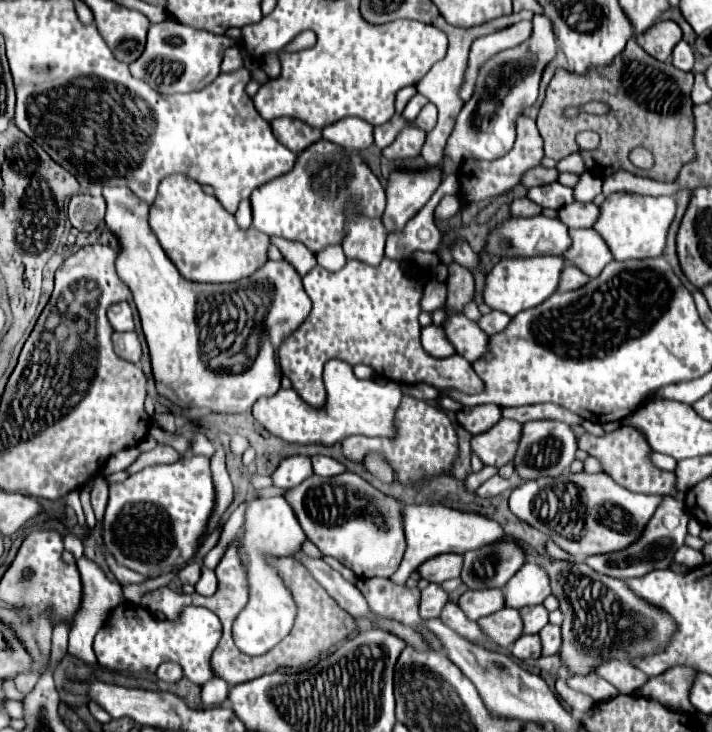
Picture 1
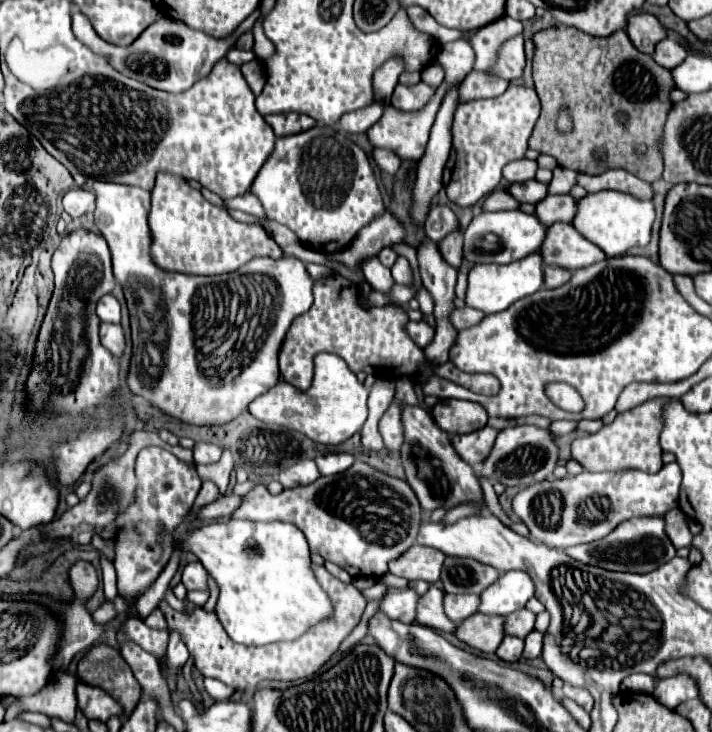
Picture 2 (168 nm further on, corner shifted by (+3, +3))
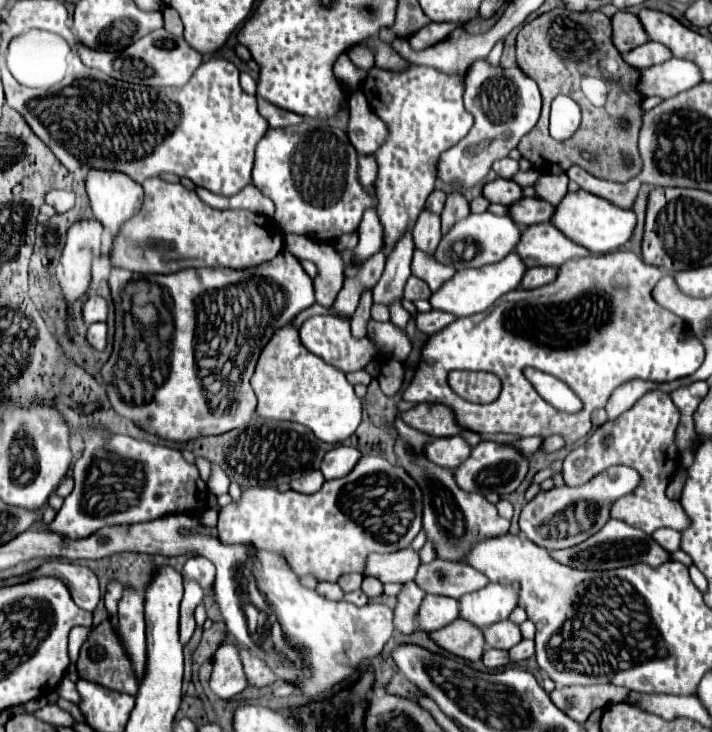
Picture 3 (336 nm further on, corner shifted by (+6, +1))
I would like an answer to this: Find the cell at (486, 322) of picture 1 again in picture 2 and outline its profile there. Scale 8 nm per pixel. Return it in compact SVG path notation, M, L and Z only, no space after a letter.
M464 307L464 309L456 309L450 319L452 319L452 325L454 325L456 329L468 329L468 327L480 323L484 317L486 317L486 315L484 315L482 311L476 311L476 309L472 309L472 307Z

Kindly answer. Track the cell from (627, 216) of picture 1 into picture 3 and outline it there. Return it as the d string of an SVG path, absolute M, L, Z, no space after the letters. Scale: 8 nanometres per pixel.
M579 189L575 193L567 193L561 199L561 203L553 211L551 223L557 225L557 229L561 229L561 233L565 233L565 237L569 237L571 241L577 241L581 247L589 249L595 255L603 255L613 249L619 249L623 243L629 241L635 227L635 213L631 209L621 209L609 203L603 197Z

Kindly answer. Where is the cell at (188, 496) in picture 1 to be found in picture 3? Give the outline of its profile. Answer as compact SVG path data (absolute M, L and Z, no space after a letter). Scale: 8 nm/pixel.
M125 589L125 595L119 603L119 633L127 643L127 653L141 683L141 673L145 673L145 621L141 593Z

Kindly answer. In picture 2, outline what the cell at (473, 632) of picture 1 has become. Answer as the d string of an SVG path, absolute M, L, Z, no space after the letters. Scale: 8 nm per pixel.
M434 585L428 589L426 595L422 595L420 605L418 605L418 613L416 613L416 621L420 625L426 625L430 629L438 629L438 631L446 631L446 633L454 633L456 631L456 623L452 623L452 619L448 619L448 615L444 613L444 591L436 589Z

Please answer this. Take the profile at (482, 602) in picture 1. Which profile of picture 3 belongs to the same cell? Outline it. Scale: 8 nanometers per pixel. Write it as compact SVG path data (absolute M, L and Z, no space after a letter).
M427 595L421 601L421 609L417 611L417 625L421 631L435 631L459 617L459 603L451 597L441 595Z

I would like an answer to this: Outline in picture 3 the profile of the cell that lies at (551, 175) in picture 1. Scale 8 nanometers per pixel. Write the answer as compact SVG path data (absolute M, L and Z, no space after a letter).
M505 157L505 159L493 163L493 171L503 179L511 179L519 171L519 163L515 159L511 159L511 157Z

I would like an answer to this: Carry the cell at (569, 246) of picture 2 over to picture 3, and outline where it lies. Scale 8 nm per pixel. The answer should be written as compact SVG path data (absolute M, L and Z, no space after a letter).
M541 223L525 227L525 233L521 235L521 245L517 245L517 255L525 261L527 267L559 267L571 259L587 257L589 251L567 239L551 223Z

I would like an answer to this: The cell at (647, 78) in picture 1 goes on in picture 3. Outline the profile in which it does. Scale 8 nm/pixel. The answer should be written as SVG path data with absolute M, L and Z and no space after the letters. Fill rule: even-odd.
M557 7L549 13L539 15L537 19L529 21L523 25L523 29L517 35L517 43L515 43L515 55L517 55L517 65L531 77L537 81L541 95L543 95L543 111L541 111L541 119L537 121L537 125L523 137L523 141L519 143L519 153L531 161L533 169L537 173L565 173L571 165L581 165L585 171L589 171L591 175L599 177L599 179L607 179L607 181L615 181L615 183L625 183L631 177L635 177L641 171L641 159L639 159L639 151L637 151L637 133L641 129L641 109L639 103L643 101L643 97L635 91L637 79L639 79L639 71L629 67L623 59L621 53L615 49L615 45L611 43L611 19L601 13L601 11L593 11L593 13L573 13L567 11L565 7ZM593 75L593 77L601 77L607 85L607 101L603 107L595 107L591 105L583 95L581 95L581 79ZM557 95L569 95L573 101L577 101L577 105L581 107L583 119L579 129L575 131L573 137L565 139L565 141L555 141L549 135L549 107L551 101ZM581 151L589 151L591 159L585 161L581 157ZM625 155L633 159L633 165L625 165Z

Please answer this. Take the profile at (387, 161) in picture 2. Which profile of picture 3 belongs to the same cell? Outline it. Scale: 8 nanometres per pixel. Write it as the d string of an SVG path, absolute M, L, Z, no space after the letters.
M361 155L359 157L359 169L357 169L357 179L361 181L363 187L371 187L377 177L377 163L373 155Z

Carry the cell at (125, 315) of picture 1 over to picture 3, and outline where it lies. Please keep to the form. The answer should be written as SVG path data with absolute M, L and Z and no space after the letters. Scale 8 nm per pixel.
M89 295L81 309L83 321L85 323L95 323L95 321L105 321L107 319L107 303L99 295Z

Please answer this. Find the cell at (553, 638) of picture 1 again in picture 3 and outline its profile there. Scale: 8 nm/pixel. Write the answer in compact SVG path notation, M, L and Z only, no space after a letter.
M523 639L519 645L515 645L513 649L509 649L511 663L525 661L525 659L529 659L533 653L535 653L535 643L533 643L533 641L527 641L527 639Z

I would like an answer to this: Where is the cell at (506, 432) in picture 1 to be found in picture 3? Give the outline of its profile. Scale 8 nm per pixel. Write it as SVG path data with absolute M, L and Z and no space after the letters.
M443 437L443 439L431 439L429 445L425 445L425 457L429 457L435 465L455 469L459 467L471 453L471 447L459 437Z

